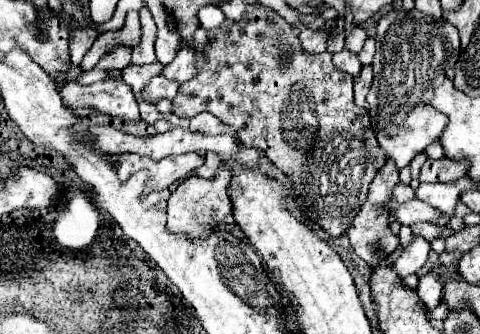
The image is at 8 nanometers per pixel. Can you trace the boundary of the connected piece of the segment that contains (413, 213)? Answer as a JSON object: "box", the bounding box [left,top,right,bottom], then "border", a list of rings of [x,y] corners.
{"box":[399,199,441,225],"border":[[[413,199],[413,201],[407,201],[405,205],[399,205],[399,221],[401,225],[413,225],[417,221],[433,221],[441,215],[441,211],[437,211],[435,207],[419,201],[419,199]]]}

